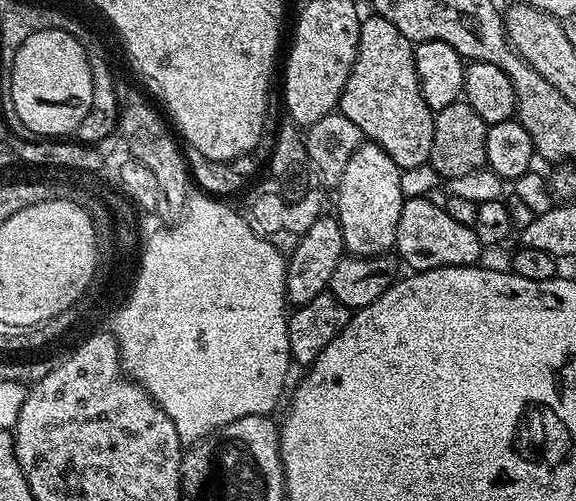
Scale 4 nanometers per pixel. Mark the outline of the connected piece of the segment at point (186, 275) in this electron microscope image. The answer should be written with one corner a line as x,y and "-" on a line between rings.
210,196
206,201
194,201
194,209
190,209
190,217
186,217
186,225
176,229
172,225
164,231
155,232
155,242
145,240
141,251
146,255
143,266
143,277
138,281
137,293
133,293
134,301
130,308
119,317
114,317
112,332
118,338
118,355
122,358
123,370
128,371
129,380
139,384
149,393
151,399
161,407
176,423
176,431
183,443
203,441
211,433
218,432
228,423
236,419
244,419
248,415
265,417
273,414
278,400
282,397
282,388
286,385
286,376
292,366
290,340
288,339
288,302
286,300
286,262
282,250
255,232
245,216
242,217
225,200

